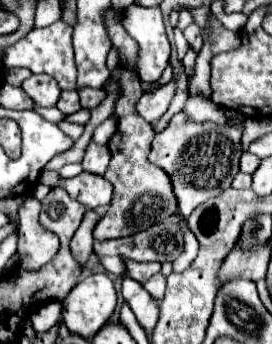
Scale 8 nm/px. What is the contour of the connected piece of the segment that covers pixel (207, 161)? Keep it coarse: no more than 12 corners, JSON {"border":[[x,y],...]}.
{"border":[[184,112],[148,160],[172,182],[178,212],[232,186],[242,118],[220,126]]}

